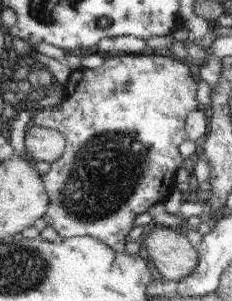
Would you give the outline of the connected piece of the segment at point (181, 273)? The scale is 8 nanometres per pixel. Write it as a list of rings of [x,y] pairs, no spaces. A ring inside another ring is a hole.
[[[160,226],[148,228],[147,236],[145,233],[142,238],[163,279],[179,282],[197,268],[201,255],[188,236],[180,234],[180,230]]]

